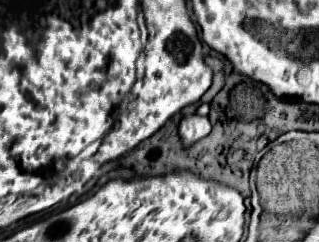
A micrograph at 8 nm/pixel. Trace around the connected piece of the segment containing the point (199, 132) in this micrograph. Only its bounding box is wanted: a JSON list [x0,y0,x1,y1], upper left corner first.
[178,114,212,148]

